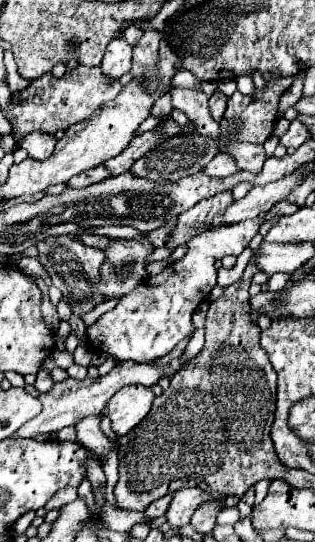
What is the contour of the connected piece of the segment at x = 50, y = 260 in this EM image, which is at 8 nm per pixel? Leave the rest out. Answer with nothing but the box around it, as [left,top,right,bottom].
[37,235,107,317]

